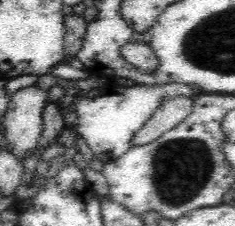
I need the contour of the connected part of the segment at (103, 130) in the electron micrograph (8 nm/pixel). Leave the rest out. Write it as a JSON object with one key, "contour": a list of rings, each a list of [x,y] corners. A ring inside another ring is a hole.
{"contour":[[[176,82],[156,84],[155,86],[136,84],[136,112],[134,113],[126,113],[122,109],[110,109],[110,103],[98,103],[98,101],[90,101],[90,97],[82,97],[82,99],[78,99],[76,104],[77,133],[92,150],[93,157],[107,164],[118,159],[118,156],[131,148],[133,135],[154,115],[155,109],[158,109],[158,105],[164,99],[168,99],[168,97],[169,99],[172,97],[189,97],[192,99],[194,95],[196,95],[194,87],[188,84]]]}

